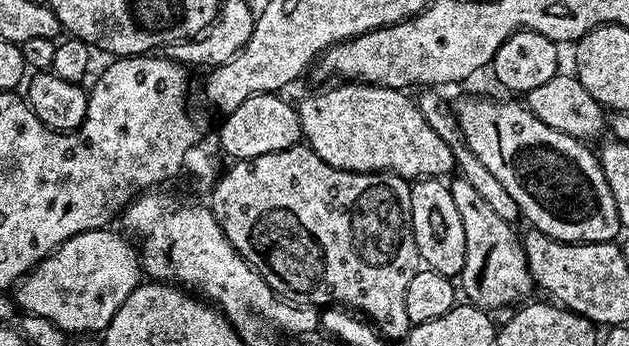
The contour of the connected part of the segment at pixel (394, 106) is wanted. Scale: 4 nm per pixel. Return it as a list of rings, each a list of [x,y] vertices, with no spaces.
[[[335,82],[324,88],[327,88],[324,92],[315,92],[298,101],[297,111],[307,147],[329,162],[329,166],[350,172],[392,172],[408,182],[416,178],[447,178],[456,171],[449,146],[429,126],[416,101],[406,91],[358,82]]]

